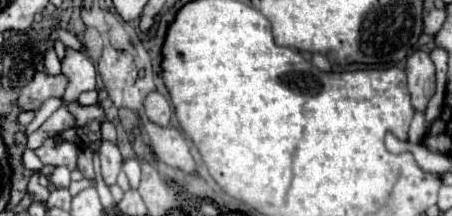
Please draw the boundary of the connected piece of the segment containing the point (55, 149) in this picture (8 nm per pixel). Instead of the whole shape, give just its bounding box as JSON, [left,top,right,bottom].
[35,136,81,172]

